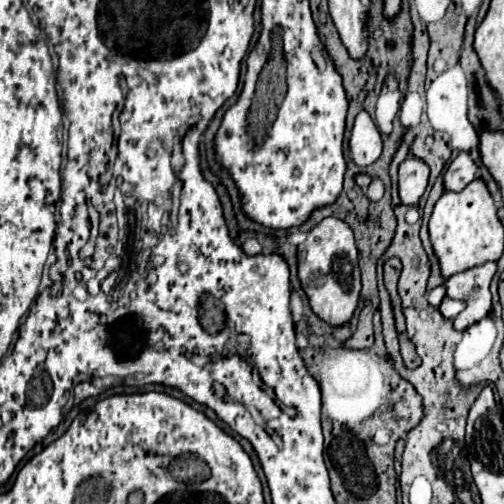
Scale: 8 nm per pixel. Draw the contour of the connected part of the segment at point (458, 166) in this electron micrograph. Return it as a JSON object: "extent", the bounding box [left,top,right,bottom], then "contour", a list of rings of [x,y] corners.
{"extent":[444,153,478,191],"contour":[[[458,153],[458,157],[450,163],[444,175],[444,185],[448,191],[462,191],[476,177],[478,177],[478,163],[472,159],[470,153]]]}

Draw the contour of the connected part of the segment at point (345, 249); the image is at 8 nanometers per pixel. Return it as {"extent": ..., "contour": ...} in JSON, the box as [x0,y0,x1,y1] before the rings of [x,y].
{"extent":[298,217,360,327],"contour":[[[328,217],[320,221],[306,237],[302,245],[298,245],[298,277],[304,293],[308,295],[312,311],[328,325],[342,327],[346,325],[360,301],[360,269],[358,269],[358,249],[354,243],[352,229],[336,219]]]}

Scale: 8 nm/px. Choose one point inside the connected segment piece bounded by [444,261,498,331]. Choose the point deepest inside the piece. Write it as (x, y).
(473, 286)

